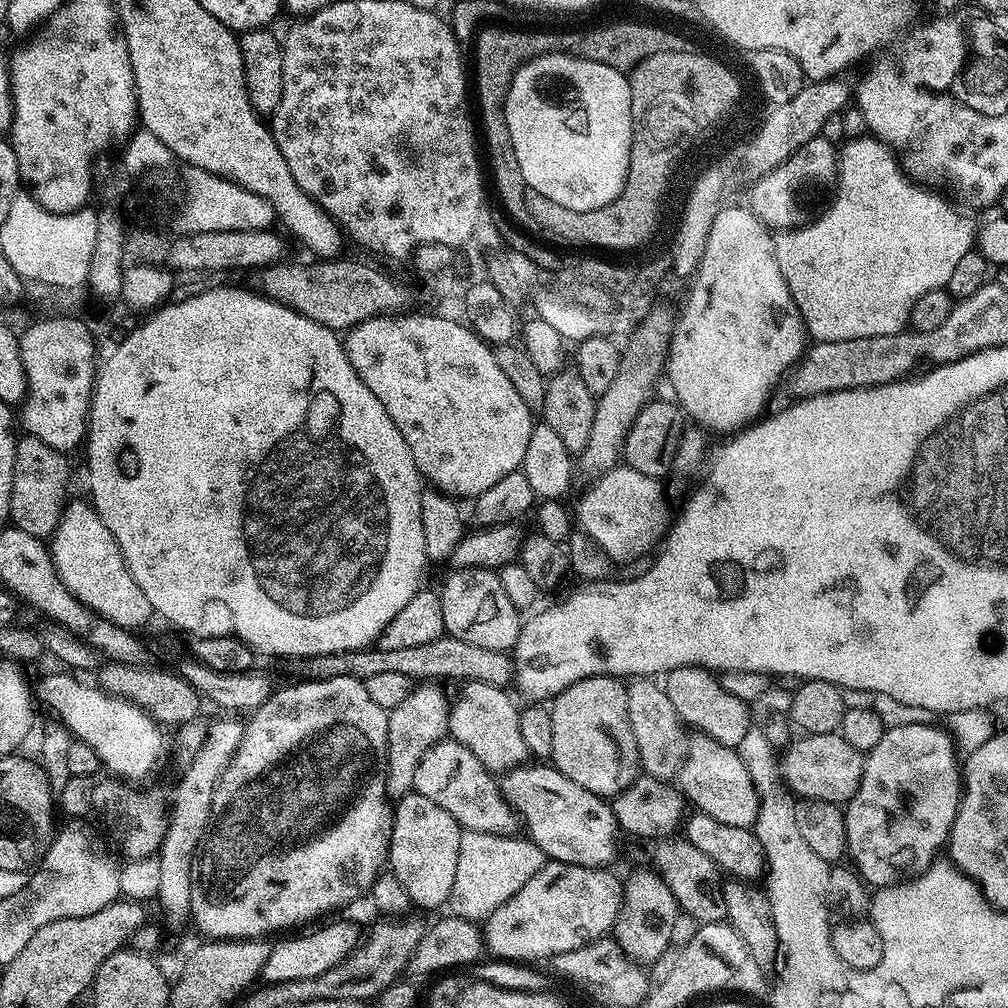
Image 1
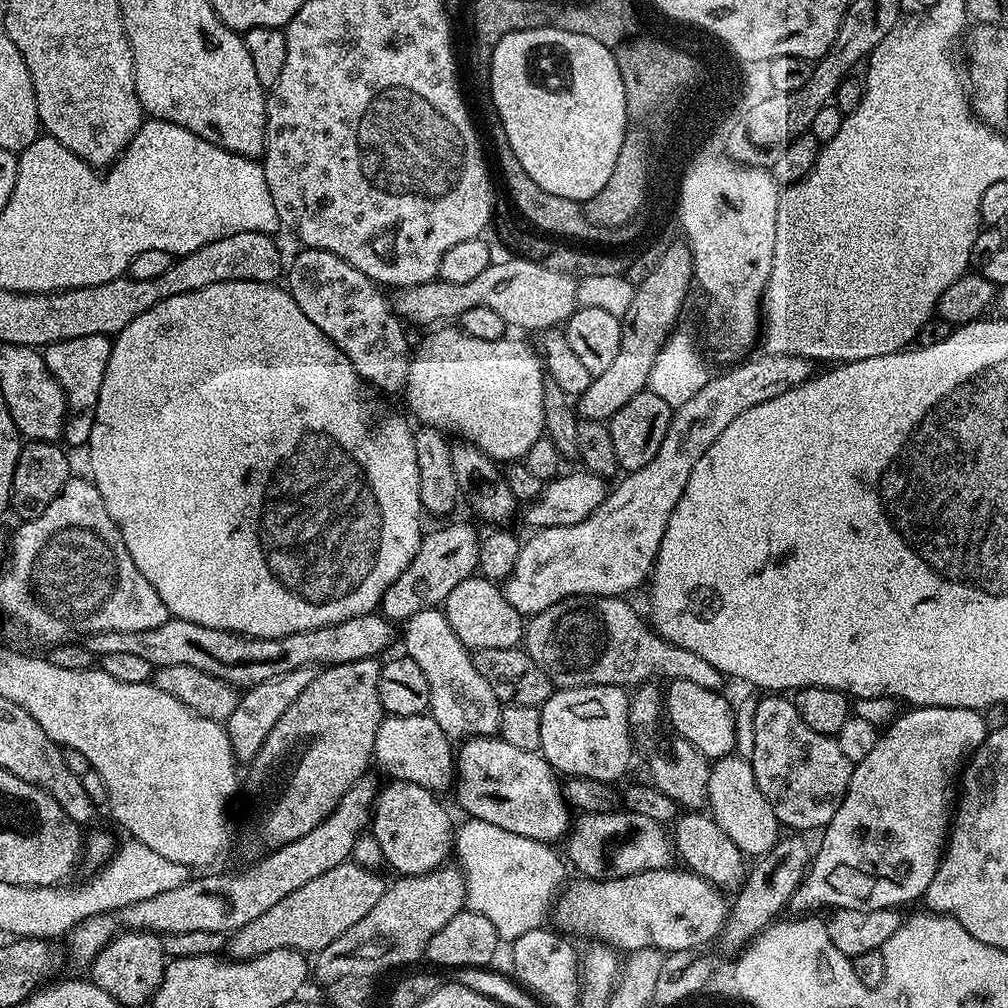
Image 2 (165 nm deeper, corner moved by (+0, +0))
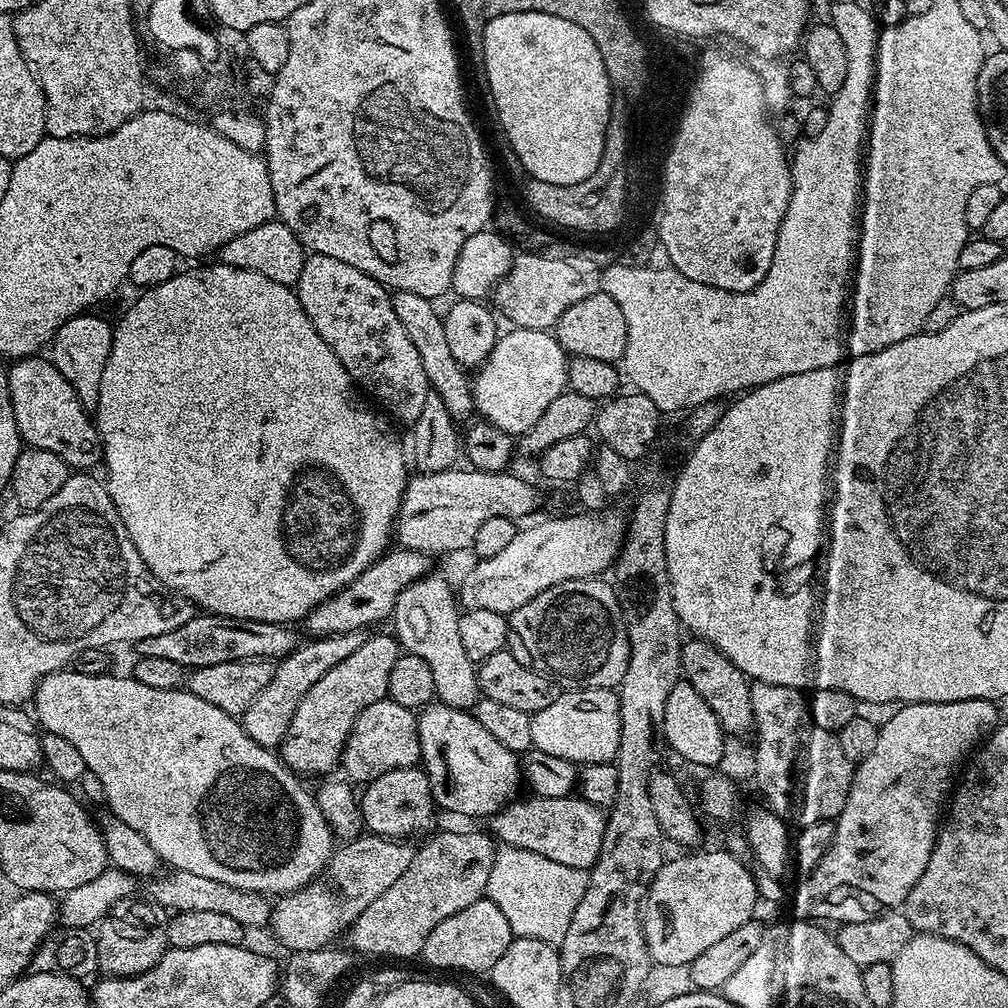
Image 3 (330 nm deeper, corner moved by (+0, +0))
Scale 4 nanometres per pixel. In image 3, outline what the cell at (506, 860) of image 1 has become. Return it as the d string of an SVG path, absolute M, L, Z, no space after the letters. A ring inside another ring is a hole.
M504 846L497 851L492 863L486 896L495 902L502 914L506 914L506 922L510 922L513 937L540 939L550 945L559 946L566 938L566 930L574 918L574 910L587 885L587 875L581 869L562 866L562 862L550 862L550 858L542 858L542 854L534 854L525 848Z

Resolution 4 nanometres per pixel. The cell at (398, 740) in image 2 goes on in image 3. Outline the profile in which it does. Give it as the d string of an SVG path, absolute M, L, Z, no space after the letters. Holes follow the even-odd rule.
M387 698L374 702L374 706L366 706L348 735L342 757L343 775L353 785L367 786L374 778L382 778L382 774L390 770L414 768L420 763L417 713L406 706L398 706L398 702Z

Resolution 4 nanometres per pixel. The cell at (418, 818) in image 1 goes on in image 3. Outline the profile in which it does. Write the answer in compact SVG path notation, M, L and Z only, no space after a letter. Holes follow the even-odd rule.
M423 767L399 768L374 778L359 793L360 809L364 827L373 836L382 836L386 840L407 841L407 836L420 836L423 832L431 833L432 819L438 813L432 798L432 787Z

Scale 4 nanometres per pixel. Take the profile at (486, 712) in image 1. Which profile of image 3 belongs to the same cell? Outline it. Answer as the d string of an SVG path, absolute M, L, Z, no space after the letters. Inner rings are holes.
M429 574L423 580L414 582L398 598L394 621L395 639L405 653L422 658L430 670L434 670L436 700L451 708L475 709L482 693L478 683L477 665L466 654L462 646L462 634L458 634L461 609L458 596L437 574Z

